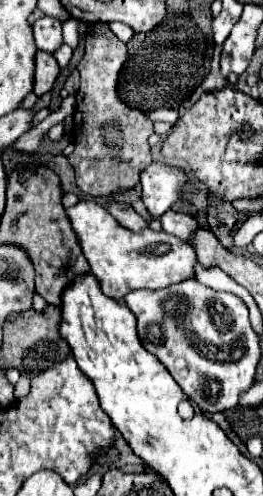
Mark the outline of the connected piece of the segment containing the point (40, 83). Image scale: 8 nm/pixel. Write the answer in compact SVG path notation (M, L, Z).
M37 51L37 55L35 55L35 89L33 91L37 95L47 93L53 87L57 75L59 75L57 59L47 51Z

